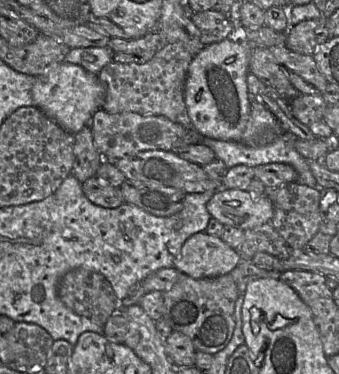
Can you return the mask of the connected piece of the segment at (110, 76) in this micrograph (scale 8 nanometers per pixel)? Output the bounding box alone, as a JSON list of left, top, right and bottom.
[98,43,193,127]

